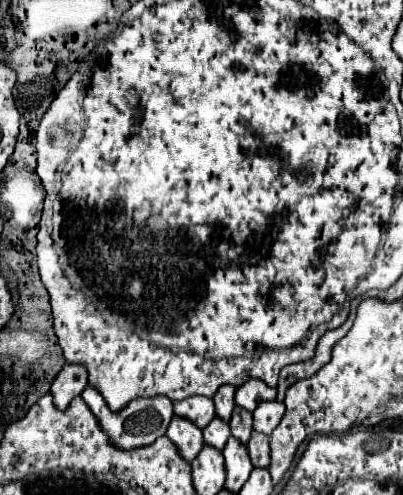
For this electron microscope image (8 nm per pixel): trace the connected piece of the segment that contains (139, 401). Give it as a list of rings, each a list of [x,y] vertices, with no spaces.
[[[86,385],[86,389],[82,391],[82,399],[88,403],[92,413],[96,415],[100,427],[110,435],[110,441],[120,449],[134,449],[134,447],[144,447],[144,445],[154,443],[154,439],[158,439],[166,433],[166,427],[172,417],[172,401],[166,395],[136,397],[136,399],[128,401],[128,405],[116,413],[108,409],[108,405],[104,403],[104,397],[92,385]]]

